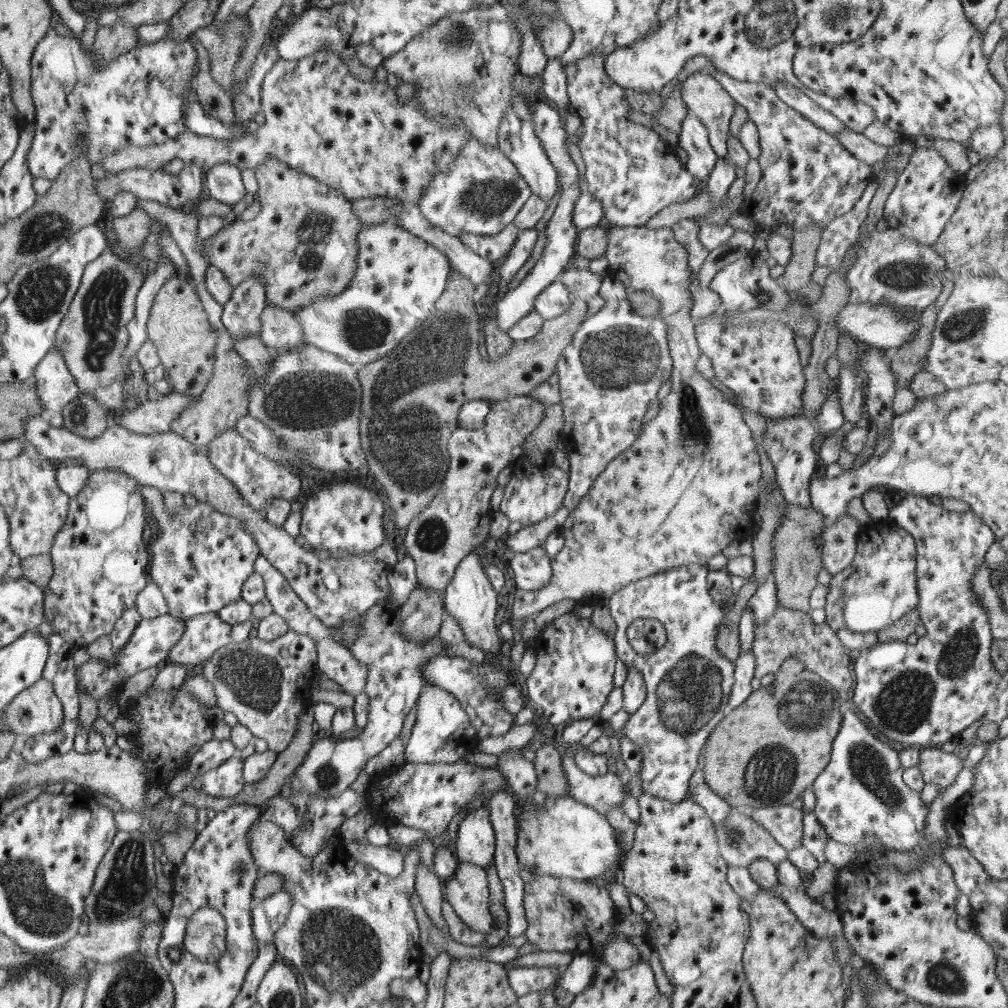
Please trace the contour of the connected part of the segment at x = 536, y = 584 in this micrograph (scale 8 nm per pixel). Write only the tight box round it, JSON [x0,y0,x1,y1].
[508,544,553,590]

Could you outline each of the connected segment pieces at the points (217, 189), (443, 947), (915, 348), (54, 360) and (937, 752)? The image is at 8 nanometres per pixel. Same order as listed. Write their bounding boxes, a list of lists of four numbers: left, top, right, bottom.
[[206,163,247,205],[412,891,492,984],[890,302,937,390],[34,346,82,416],[918,748,963,793]]

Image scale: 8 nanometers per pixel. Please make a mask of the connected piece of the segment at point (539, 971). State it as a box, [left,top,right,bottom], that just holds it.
[507,966,562,997]

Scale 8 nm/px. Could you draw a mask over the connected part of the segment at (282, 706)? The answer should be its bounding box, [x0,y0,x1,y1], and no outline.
[202,630,318,754]

